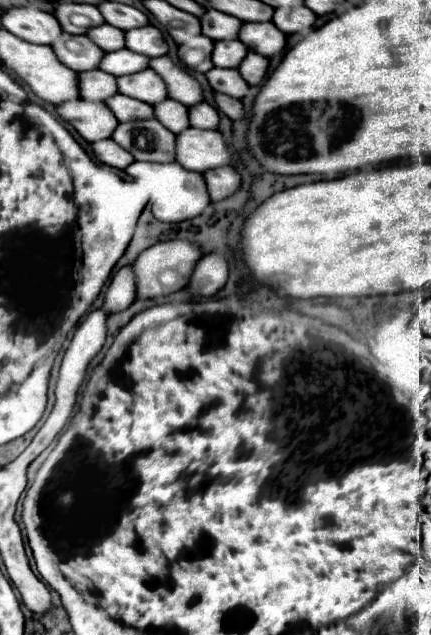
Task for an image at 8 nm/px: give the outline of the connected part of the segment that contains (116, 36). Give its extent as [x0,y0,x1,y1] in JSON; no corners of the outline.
[87,24,125,52]

